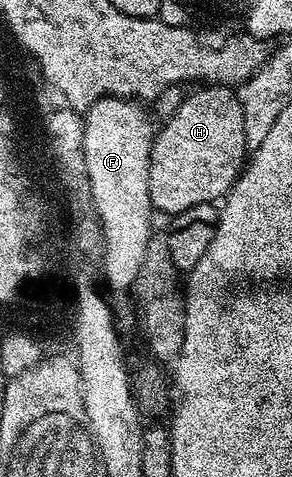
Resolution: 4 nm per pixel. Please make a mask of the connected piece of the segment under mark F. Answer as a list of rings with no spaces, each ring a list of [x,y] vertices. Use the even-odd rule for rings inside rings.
[[[99,98],[82,114],[84,135],[78,140],[78,146],[85,152],[85,174],[89,177],[90,195],[93,197],[94,208],[104,237],[102,268],[104,264],[104,282],[108,285],[107,293],[112,302],[121,297],[124,287],[132,281],[133,274],[136,274],[136,267],[140,265],[141,255],[146,251],[147,242],[154,234],[152,229],[154,211],[148,191],[148,168],[154,126],[148,123],[143,109],[145,110],[143,105],[126,98]]]

